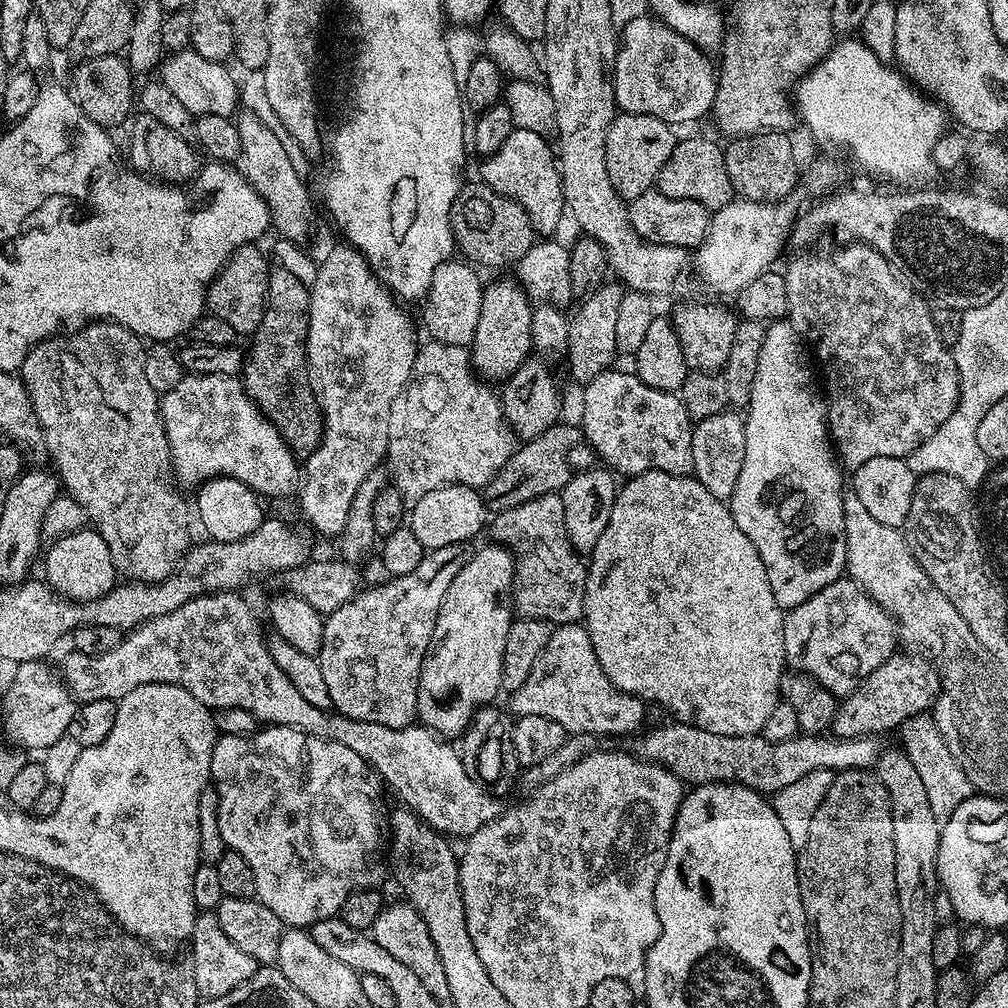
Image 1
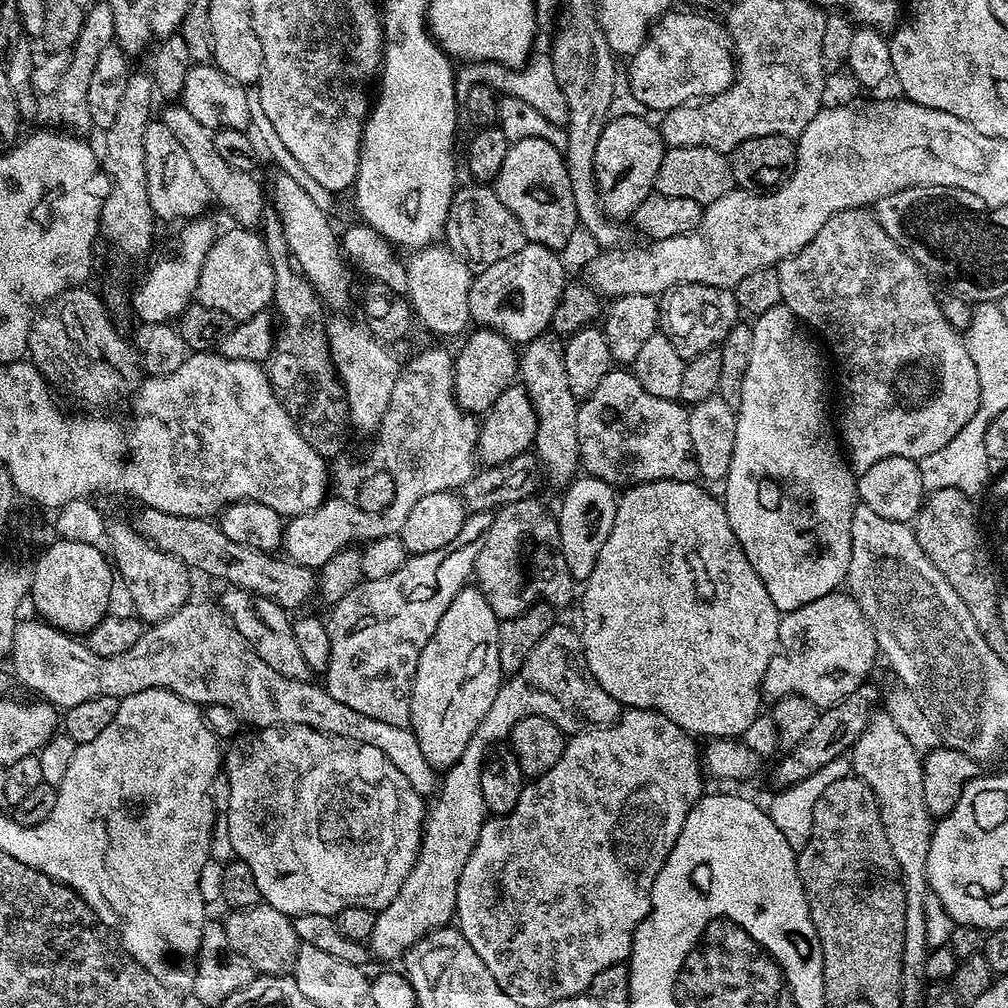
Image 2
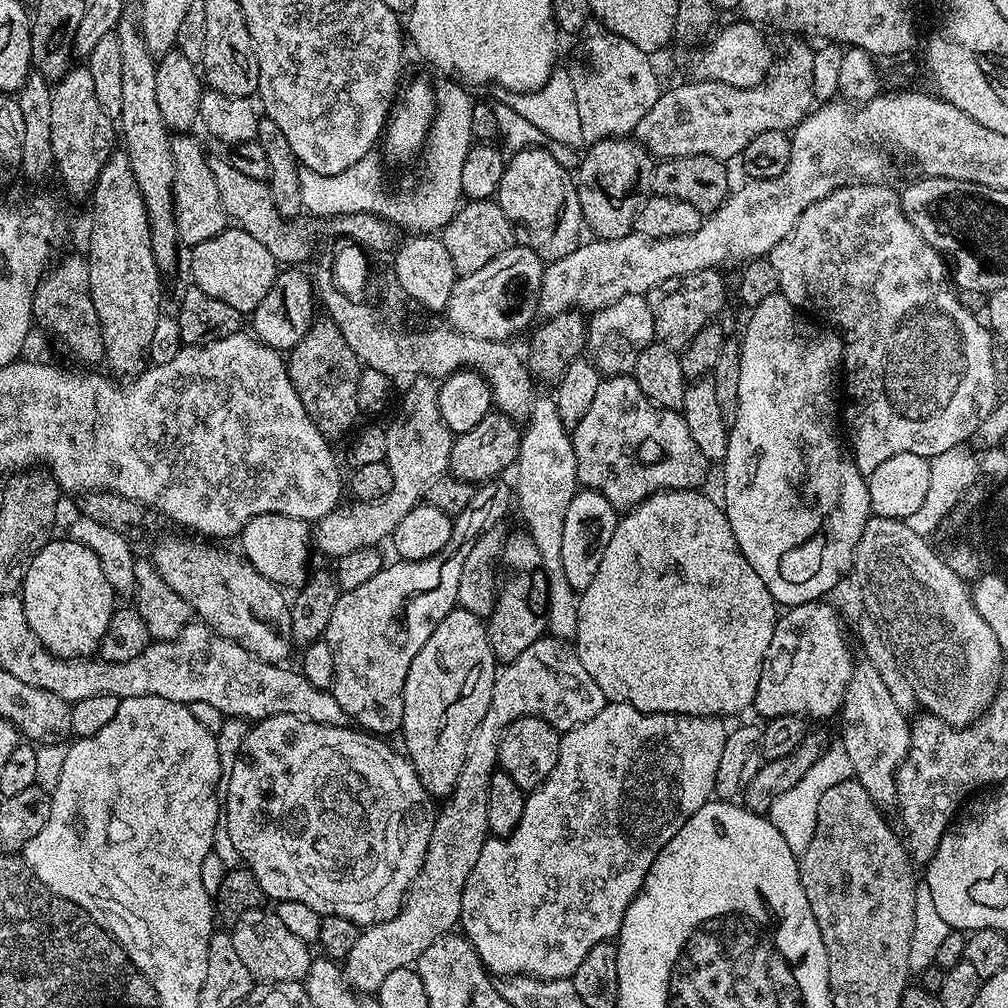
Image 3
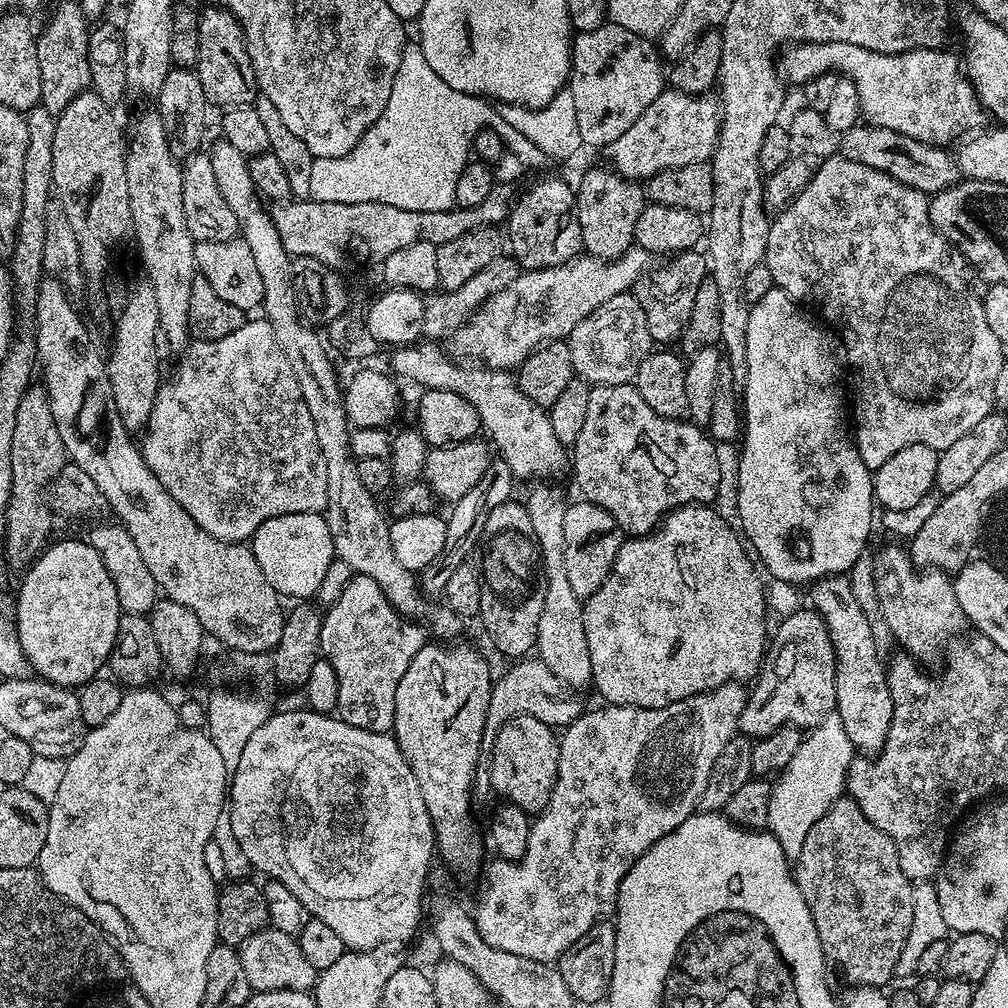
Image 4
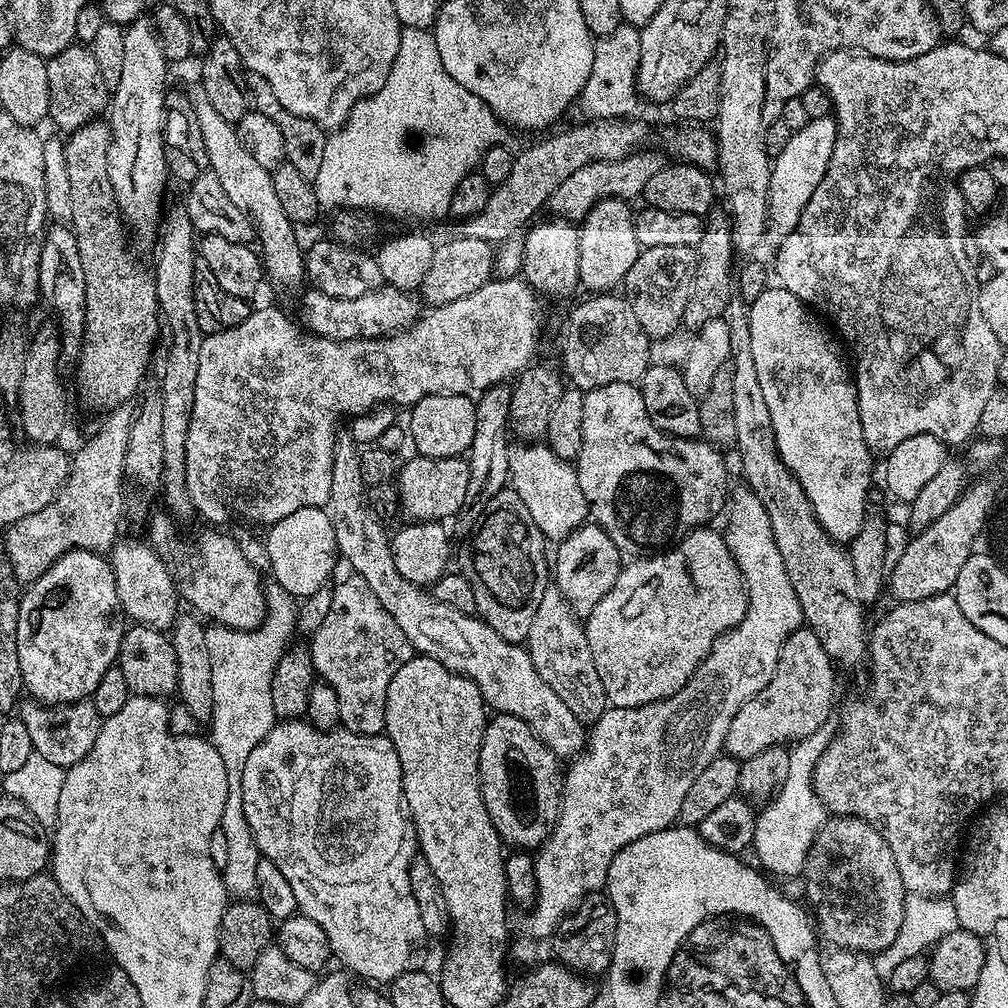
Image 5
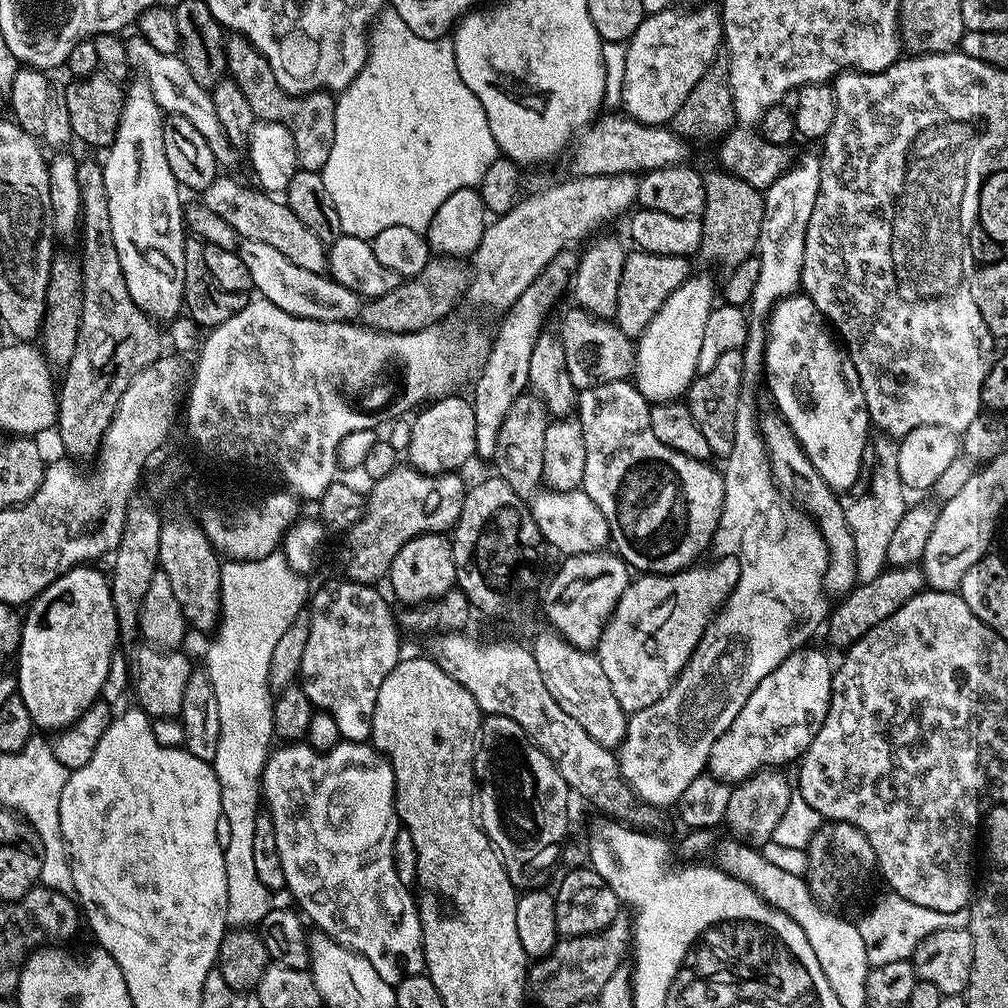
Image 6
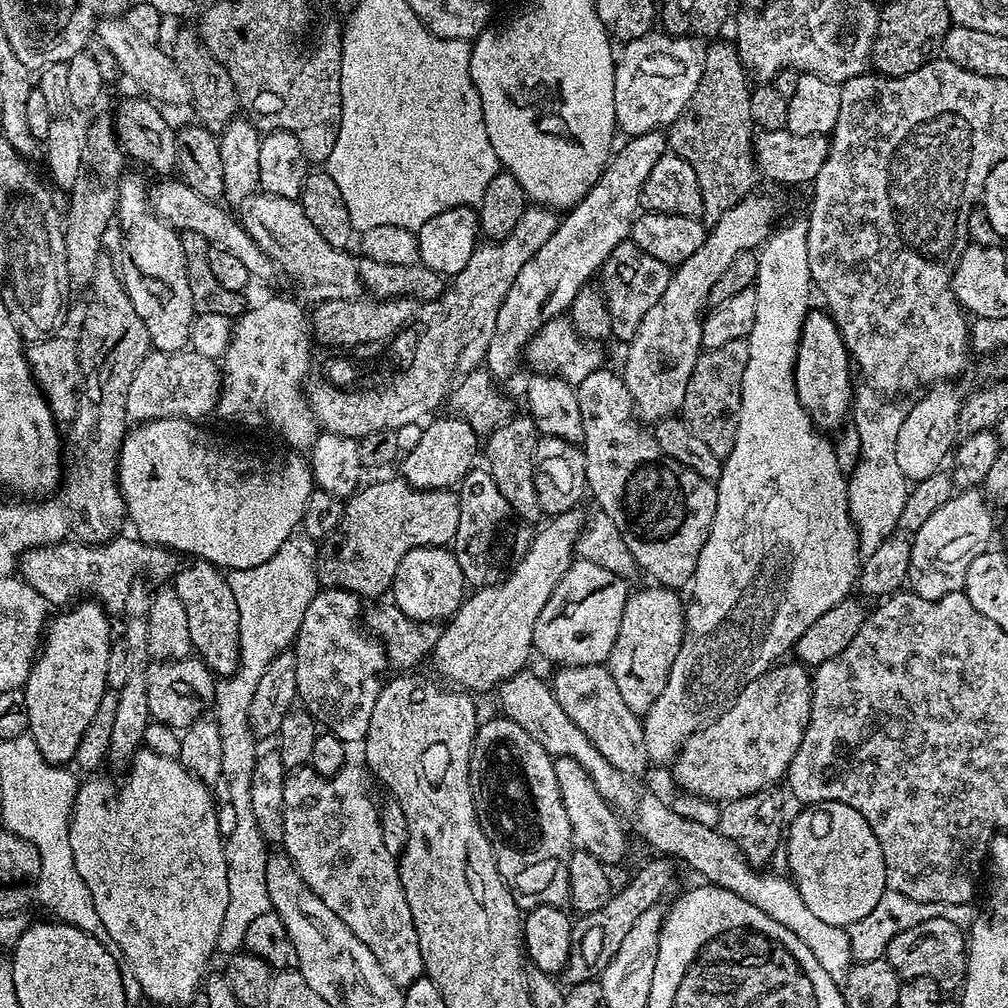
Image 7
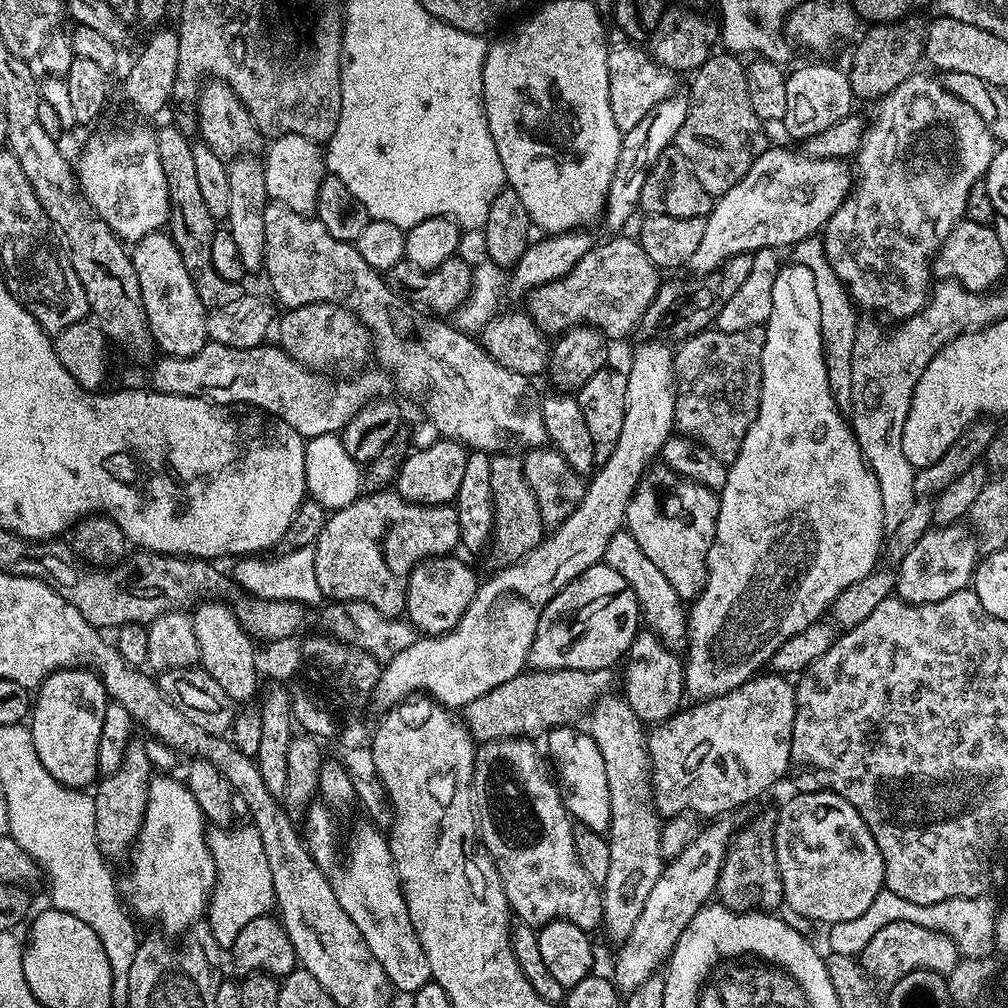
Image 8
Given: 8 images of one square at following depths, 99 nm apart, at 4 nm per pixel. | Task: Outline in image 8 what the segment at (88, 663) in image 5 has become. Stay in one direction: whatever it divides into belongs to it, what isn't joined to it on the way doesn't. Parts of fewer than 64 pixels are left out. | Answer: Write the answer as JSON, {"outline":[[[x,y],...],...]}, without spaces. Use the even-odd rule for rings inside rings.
{"outline":[[[81,666],[78,668],[61,668],[52,672],[40,683],[34,692],[34,703],[30,708],[30,727],[34,750],[38,750],[38,758],[42,758],[42,766],[71,788],[87,789],[98,776],[98,738],[102,736],[102,722],[106,714],[106,706],[110,697],[104,691],[104,683],[95,672]]]}

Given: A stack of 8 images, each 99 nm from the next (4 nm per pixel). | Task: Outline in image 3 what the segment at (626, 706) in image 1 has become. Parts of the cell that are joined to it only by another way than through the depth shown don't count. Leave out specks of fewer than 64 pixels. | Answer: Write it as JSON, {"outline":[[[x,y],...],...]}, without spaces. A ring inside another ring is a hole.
{"outline":[[[551,635],[541,636],[538,642],[534,642],[534,646],[526,646],[526,650],[518,654],[518,658],[501,663],[497,667],[490,707],[486,709],[482,722],[474,726],[470,742],[466,742],[466,762],[462,762],[462,774],[458,774],[454,790],[441,803],[444,805],[439,805],[422,870],[418,870],[414,882],[408,887],[408,894],[399,914],[386,922],[367,925],[361,931],[358,942],[354,942],[348,957],[342,962],[345,977],[356,991],[375,994],[378,986],[382,986],[382,982],[393,970],[413,967],[422,950],[434,946],[438,938],[449,935],[459,925],[462,890],[466,886],[466,878],[470,878],[470,870],[474,870],[474,862],[478,862],[478,854],[482,854],[482,846],[490,838],[486,822],[486,794],[490,791],[490,778],[498,770],[500,739],[506,729],[518,718],[537,716],[563,734],[582,722],[590,722],[590,718],[594,718],[594,714],[598,714],[598,710],[602,710],[605,703],[602,690],[598,690],[598,682],[594,682],[594,678],[586,674],[575,651],[565,641],[557,640]]]}

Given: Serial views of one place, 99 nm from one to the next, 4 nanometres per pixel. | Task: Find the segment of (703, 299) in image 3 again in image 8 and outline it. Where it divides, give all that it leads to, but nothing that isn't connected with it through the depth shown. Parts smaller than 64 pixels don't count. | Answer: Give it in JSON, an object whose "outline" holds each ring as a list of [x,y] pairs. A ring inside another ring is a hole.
{"outline":[[[616,234],[613,240],[605,244],[597,243],[560,280],[551,280],[542,286],[532,289],[527,293],[528,308],[526,314],[546,334],[559,334],[580,324],[588,324],[591,328],[599,328],[605,336],[613,341],[620,340],[623,336],[631,334],[643,321],[644,314],[650,302],[656,297],[662,283],[661,269],[646,258],[646,250],[642,250],[639,239]]]}

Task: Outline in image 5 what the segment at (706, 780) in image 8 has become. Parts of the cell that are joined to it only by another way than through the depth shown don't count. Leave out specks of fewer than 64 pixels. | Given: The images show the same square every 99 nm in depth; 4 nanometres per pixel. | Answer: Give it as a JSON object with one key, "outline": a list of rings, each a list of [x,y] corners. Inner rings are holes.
{"outline":[[[804,626],[797,628],[794,634],[790,634],[790,638],[786,638],[772,680],[761,692],[754,694],[754,698],[750,698],[750,702],[746,702],[746,706],[742,706],[738,714],[734,714],[730,730],[724,739],[723,751],[742,762],[746,758],[754,758],[754,754],[762,754],[762,750],[767,748],[779,748],[814,734],[814,730],[818,730],[818,726],[825,724],[833,715],[832,699],[836,696],[835,670],[837,671],[833,660],[828,657],[826,650],[822,650],[822,642],[818,642],[818,634]]]}

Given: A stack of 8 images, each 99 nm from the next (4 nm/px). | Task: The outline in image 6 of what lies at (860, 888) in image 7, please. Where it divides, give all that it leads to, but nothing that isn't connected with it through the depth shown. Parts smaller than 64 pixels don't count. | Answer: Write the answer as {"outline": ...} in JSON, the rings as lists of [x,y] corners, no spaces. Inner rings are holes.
{"outline":[[[841,820],[821,823],[814,838],[810,838],[806,855],[808,889],[814,894],[814,898],[825,906],[832,906],[855,880],[870,875],[877,867],[876,855],[870,846],[868,835],[858,830],[855,824],[847,824]]]}

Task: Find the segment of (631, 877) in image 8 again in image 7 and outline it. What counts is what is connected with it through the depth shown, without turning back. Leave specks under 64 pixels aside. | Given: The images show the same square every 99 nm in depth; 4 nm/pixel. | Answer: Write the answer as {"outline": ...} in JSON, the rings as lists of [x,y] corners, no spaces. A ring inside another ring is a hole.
{"outline":[[[591,664],[590,666],[560,666],[555,669],[556,677],[551,677],[550,687],[556,695],[558,706],[566,710],[570,722],[590,738],[590,742],[619,772],[627,776],[640,778],[650,761],[646,754],[646,738],[641,717],[630,706],[626,706],[618,682],[614,682],[612,673],[604,664]]]}

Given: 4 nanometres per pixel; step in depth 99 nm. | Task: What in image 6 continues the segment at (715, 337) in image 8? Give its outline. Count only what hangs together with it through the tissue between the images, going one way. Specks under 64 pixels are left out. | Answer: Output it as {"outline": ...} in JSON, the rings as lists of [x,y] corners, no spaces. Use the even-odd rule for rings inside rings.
{"outline":[[[735,348],[718,358],[714,370],[699,373],[687,390],[688,409],[694,414],[694,422],[698,422],[698,430],[702,430],[713,457],[727,458],[730,450],[734,450],[734,426],[742,403],[740,379],[745,379],[745,376],[743,351]]]}

